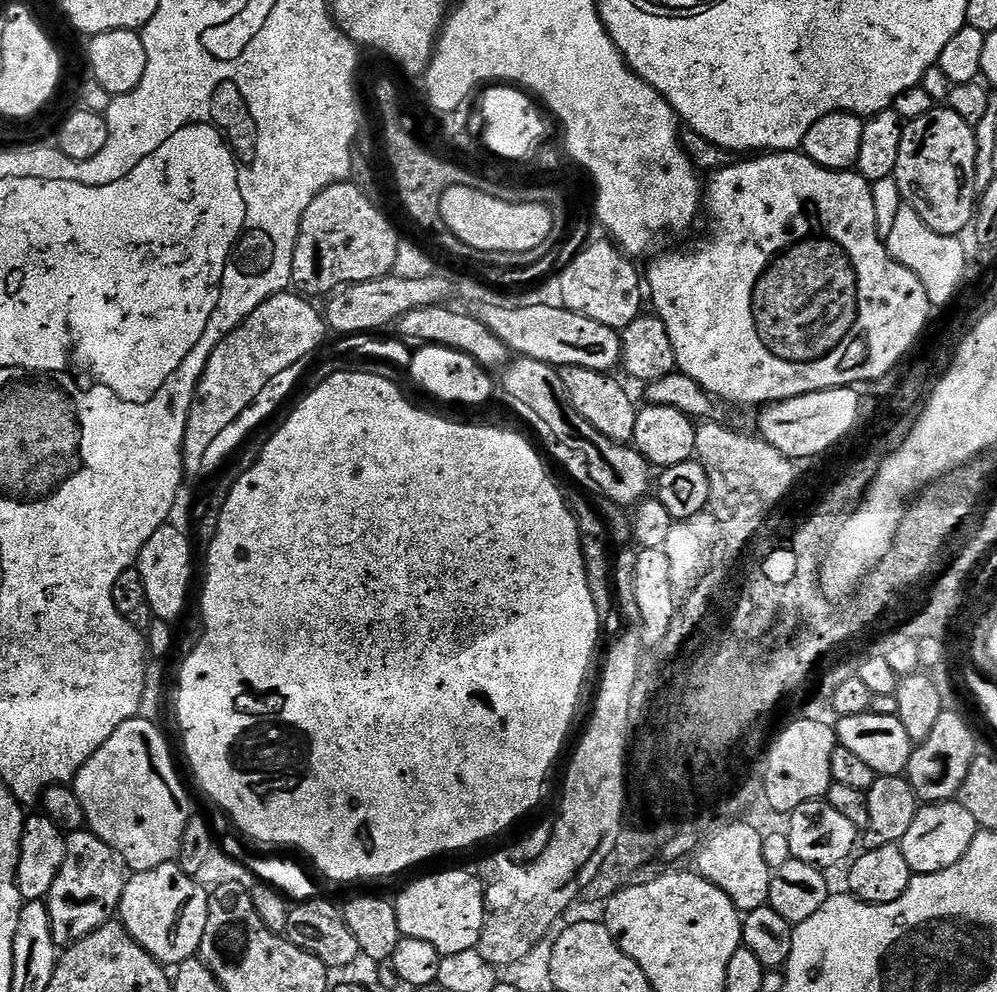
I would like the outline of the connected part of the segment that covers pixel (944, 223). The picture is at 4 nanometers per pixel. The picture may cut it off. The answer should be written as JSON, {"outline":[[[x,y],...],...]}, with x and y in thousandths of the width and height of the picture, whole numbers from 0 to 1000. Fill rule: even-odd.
{"outline":[[[936,107],[933,115],[925,115],[925,119],[912,121],[907,126],[905,147],[901,150],[901,167],[898,181],[906,205],[921,212],[921,220],[933,228],[933,232],[941,232],[941,236],[961,238],[969,226],[977,222],[981,195],[979,192],[979,134],[976,126],[965,123],[957,111],[950,107]]]}

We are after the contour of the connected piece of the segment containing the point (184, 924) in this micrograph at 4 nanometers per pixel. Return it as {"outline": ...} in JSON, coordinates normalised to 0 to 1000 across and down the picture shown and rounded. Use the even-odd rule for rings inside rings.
{"outline":[[[177,869],[154,877],[132,879],[124,888],[118,916],[119,930],[160,972],[176,974],[200,961],[211,902],[210,896],[205,896],[201,889],[184,879]]]}

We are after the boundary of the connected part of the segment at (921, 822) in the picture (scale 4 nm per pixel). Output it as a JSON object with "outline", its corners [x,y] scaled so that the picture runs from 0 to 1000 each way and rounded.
{"outline":[[[958,805],[946,806],[943,810],[928,809],[920,814],[917,829],[902,852],[916,881],[941,881],[945,877],[953,877],[957,869],[965,869],[965,861],[973,857],[980,838],[977,821]]]}

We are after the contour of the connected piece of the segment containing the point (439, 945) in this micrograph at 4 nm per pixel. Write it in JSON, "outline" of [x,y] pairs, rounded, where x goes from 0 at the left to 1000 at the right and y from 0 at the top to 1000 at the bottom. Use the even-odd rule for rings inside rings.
{"outline":[[[466,877],[437,879],[434,883],[415,888],[395,907],[402,945],[410,944],[422,950],[431,950],[431,954],[435,954],[442,965],[477,956],[485,931],[485,897],[482,884],[472,883]]]}

